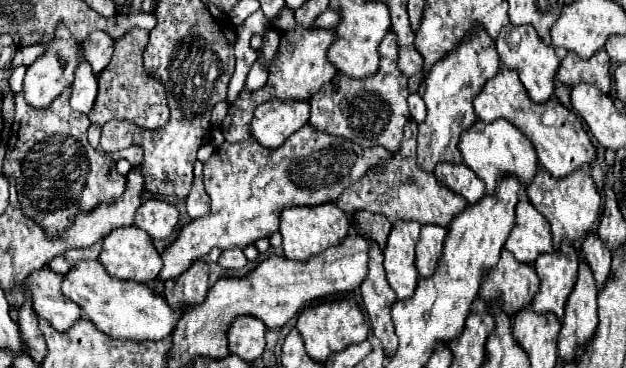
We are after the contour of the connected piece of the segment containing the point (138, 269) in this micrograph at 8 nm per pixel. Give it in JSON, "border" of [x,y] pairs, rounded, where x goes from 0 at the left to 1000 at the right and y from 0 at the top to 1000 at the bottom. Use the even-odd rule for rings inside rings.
{"border":[[[216,611],[187,617],[171,644],[165,644],[158,709],[161,709],[161,720],[171,731],[171,742],[177,753],[184,753],[184,758],[203,758],[203,764],[219,764],[219,769],[244,764],[254,747],[257,726],[260,726],[257,693],[244,671],[241,644],[228,622],[222,622]]]}

